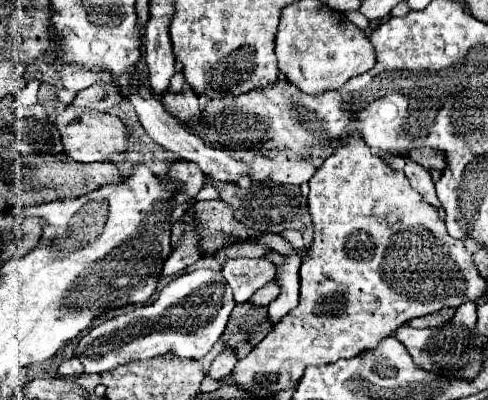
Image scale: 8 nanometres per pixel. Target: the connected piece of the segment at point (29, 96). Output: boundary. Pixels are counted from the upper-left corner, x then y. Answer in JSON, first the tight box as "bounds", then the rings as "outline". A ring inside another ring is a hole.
{"bounds":[19,78,41,104],"outline":[[[33,78],[29,80],[21,90],[19,90],[19,100],[23,104],[35,104],[37,102],[37,90],[41,86],[41,80],[39,78]]]}

